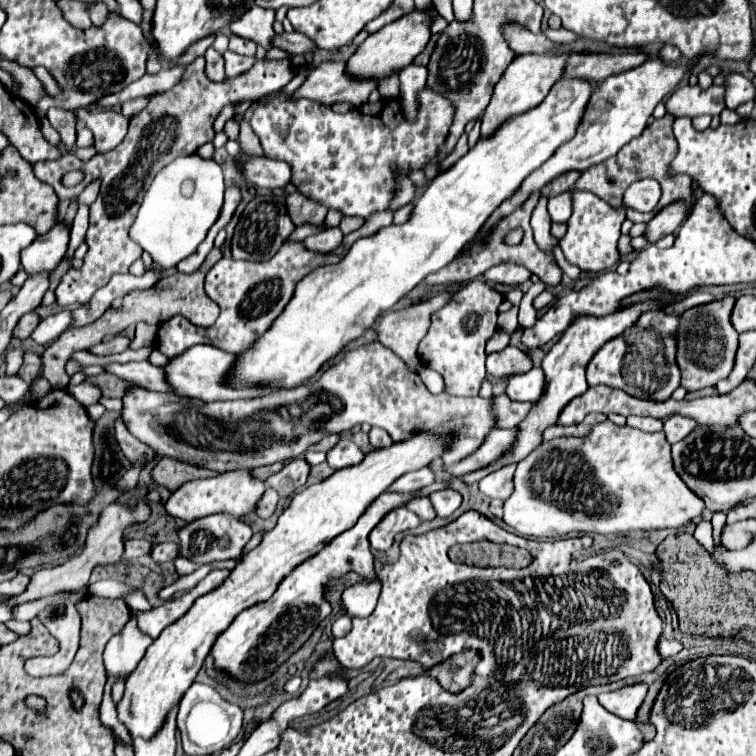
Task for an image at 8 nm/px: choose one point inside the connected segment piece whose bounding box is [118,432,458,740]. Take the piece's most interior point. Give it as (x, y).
(318, 513)

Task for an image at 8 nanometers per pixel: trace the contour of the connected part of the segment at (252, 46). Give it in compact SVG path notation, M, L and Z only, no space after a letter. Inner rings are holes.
M228 34L228 36L230 36L230 50L232 52L244 54L244 56L256 54L256 42L254 40L248 40L248 38L242 38L242 36L236 36L236 34Z

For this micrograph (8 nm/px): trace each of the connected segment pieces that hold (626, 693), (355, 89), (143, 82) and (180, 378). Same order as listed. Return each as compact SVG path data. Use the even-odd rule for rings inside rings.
M628 684L618 690L600 694L598 700L608 712L612 712L620 718L626 718L626 720L634 720L636 710L642 704L646 692L648 692L646 684Z
M327 61L314 68L292 94L298 98L312 98L324 106L334 102L348 102L362 106L368 102L370 92L376 88L376 80L350 80L346 76L345 61Z
M178 64L174 68L166 68L166 70L160 70L158 74L150 76L150 74L144 74L140 80L128 84L126 88L122 88L120 92L116 94L108 94L108 96L102 96L98 100L98 106L116 106L116 104L122 104L130 98L136 98L136 96L148 96L148 94L162 94L170 88L174 88L182 76L184 76L184 70L186 70L186 64Z
M192 346L184 354L170 358L170 362L164 368L164 376L168 378L170 390L182 398L194 398L204 402L216 402L216 400L238 400L238 398L256 398L266 396L272 392L272 388L248 388L248 390L234 390L224 386L224 378L234 362L234 354L228 354L214 346Z

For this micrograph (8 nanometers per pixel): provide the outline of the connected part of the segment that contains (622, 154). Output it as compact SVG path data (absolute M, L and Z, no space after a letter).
M666 114L664 118L654 120L652 124L648 124L646 130L638 138L630 140L616 156L612 156L612 158L608 158L604 162L584 170L580 174L580 178L578 178L578 182L576 182L576 188L592 192L592 194L600 196L604 202L608 202L614 208L618 208L618 206L622 206L624 192L632 182L648 178L648 176L656 178L660 182L660 186L662 186L660 204L656 204L656 208L652 212L628 210L626 216L632 222L648 222L648 220L652 220L652 216L656 216L656 212L660 212L666 204L670 204L670 202L674 202L678 198L684 198L686 202L690 202L690 196L692 196L692 180L690 180L690 176L686 176L686 174L670 174L668 172L672 160L676 158L676 148L678 148L676 136L672 136L672 120L674 120L674 116Z

